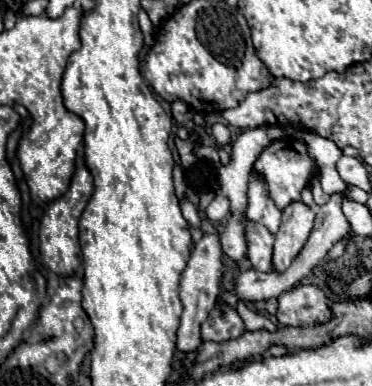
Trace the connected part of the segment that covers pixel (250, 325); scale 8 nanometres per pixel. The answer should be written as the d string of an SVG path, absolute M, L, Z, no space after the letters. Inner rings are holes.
M239 304L237 312L239 312L239 316L243 318L243 322L245 322L245 328L247 328L247 330L259 330L259 328L277 328L277 326L275 326L273 322L269 322L265 316L261 316L261 314L257 314L257 312L249 310L249 308L247 308L247 304Z

